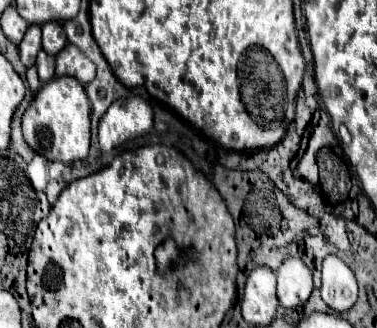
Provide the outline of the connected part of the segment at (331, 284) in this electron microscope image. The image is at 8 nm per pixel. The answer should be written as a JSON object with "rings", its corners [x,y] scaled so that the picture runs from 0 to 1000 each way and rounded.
{"rings":[[[889,774],[857,793],[851,902],[889,951],[920,951],[947,921],[947,854],[936,823]]]}

